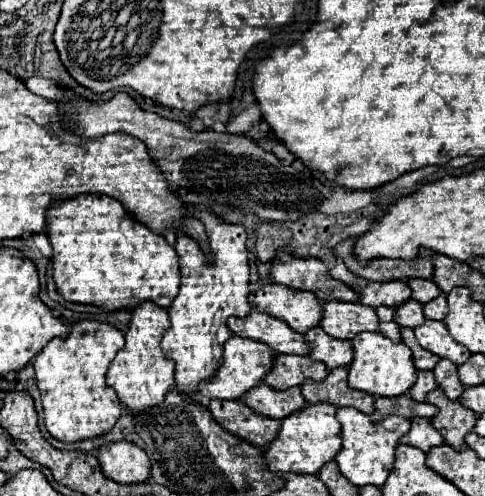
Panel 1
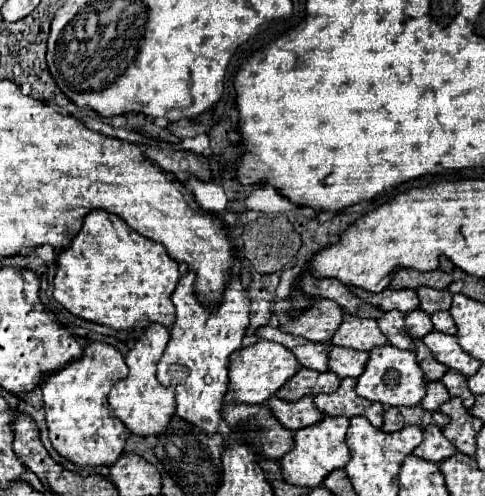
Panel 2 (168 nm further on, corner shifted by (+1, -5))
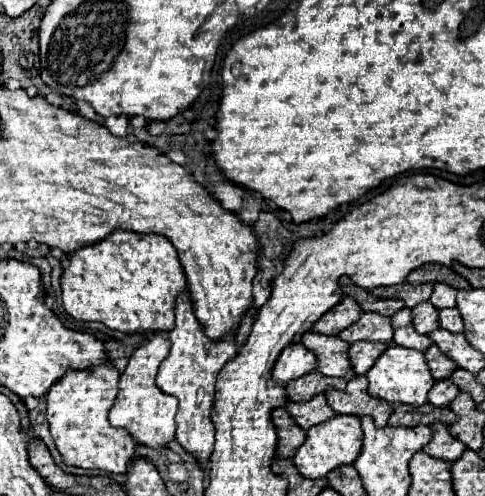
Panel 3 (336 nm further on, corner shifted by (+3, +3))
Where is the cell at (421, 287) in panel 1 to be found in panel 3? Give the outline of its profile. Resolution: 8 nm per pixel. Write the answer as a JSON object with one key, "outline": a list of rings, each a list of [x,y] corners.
{"outline":[[[435,284],[433,286],[433,296],[431,296],[431,304],[435,306],[435,308],[453,308],[455,304],[457,304],[457,300],[455,300],[455,296],[457,296],[457,290],[455,288],[451,288],[451,286],[447,286],[447,284]]]}

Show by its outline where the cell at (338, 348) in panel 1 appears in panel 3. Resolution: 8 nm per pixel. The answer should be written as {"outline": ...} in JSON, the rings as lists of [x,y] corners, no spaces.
{"outline":[[[355,342],[349,348],[349,358],[351,364],[355,368],[357,374],[367,374],[371,370],[371,366],[375,364],[375,360],[381,356],[381,352],[385,352],[385,348],[389,348],[391,344],[383,344],[383,342]]]}

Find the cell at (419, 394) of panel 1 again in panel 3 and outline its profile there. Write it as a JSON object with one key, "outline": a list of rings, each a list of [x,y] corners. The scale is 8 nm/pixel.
{"outline":[[[441,380],[441,382],[437,382],[437,384],[431,388],[431,392],[429,392],[429,402],[431,402],[433,406],[447,406],[447,404],[451,404],[451,402],[457,398],[459,392],[461,392],[461,390],[459,390],[451,380]]]}

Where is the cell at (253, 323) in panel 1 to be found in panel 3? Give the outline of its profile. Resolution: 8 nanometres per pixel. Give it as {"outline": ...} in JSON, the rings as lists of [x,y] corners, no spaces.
{"outline":[[[307,332],[301,342],[315,352],[319,372],[323,372],[325,376],[341,376],[345,380],[353,380],[353,376],[357,376],[349,362],[349,344],[339,336]]]}

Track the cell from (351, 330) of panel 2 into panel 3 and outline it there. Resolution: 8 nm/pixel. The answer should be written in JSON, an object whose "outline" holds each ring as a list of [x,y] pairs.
{"outline":[[[365,312],[359,322],[355,322],[353,326],[349,326],[347,330],[343,330],[339,334],[341,340],[353,344],[359,340],[371,340],[371,342],[391,342],[393,340],[393,326],[391,320],[381,316],[381,314],[373,314],[373,312]]]}

